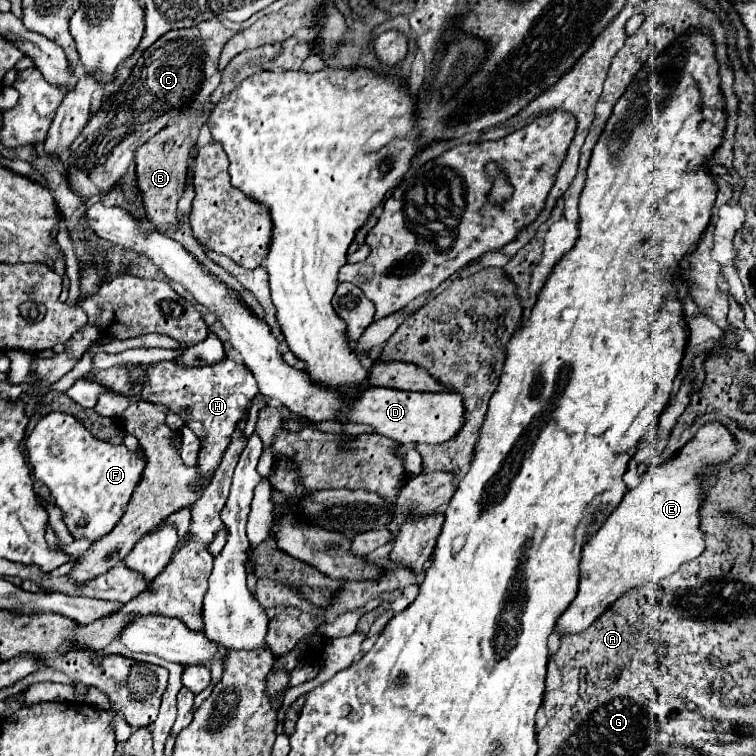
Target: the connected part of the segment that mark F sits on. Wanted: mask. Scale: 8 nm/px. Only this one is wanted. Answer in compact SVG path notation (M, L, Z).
M64 412L46 414L34 426L24 446L34 476L50 488L54 502L64 512L64 522L76 540L88 538L96 542L116 526L146 466L144 454L134 454L124 444L114 446L94 438L82 422Z

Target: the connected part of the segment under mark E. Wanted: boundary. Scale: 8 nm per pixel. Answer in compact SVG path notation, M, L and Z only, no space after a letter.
M720 422L706 424L676 458L650 468L642 482L624 494L624 498L650 500L648 504L620 504L604 526L588 538L582 550L578 594L556 626L560 636L584 632L628 588L644 582L660 582L676 572L680 564L702 554L704 538L698 514L698 502L702 498L700 476L708 474L710 466L726 462L736 450L736 438Z

